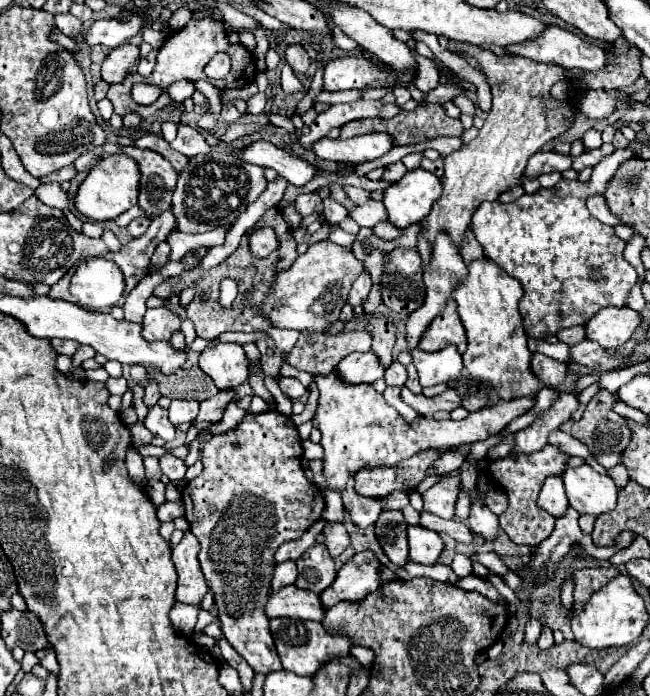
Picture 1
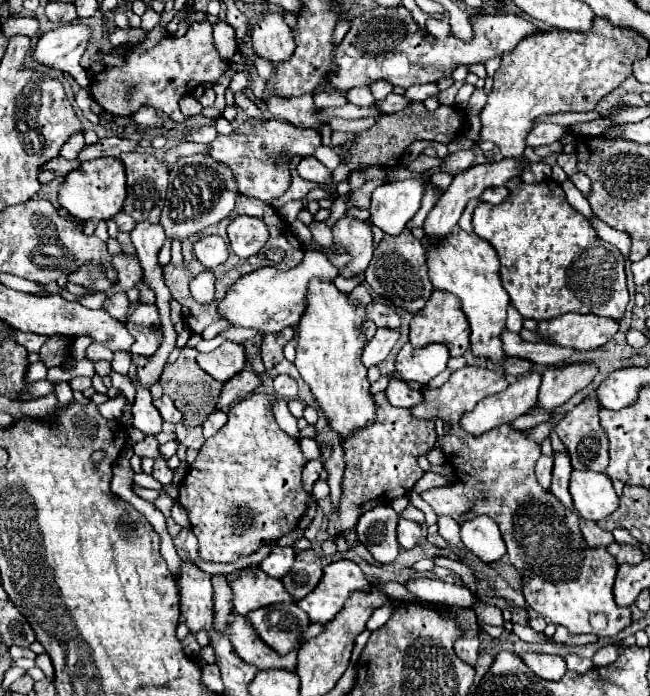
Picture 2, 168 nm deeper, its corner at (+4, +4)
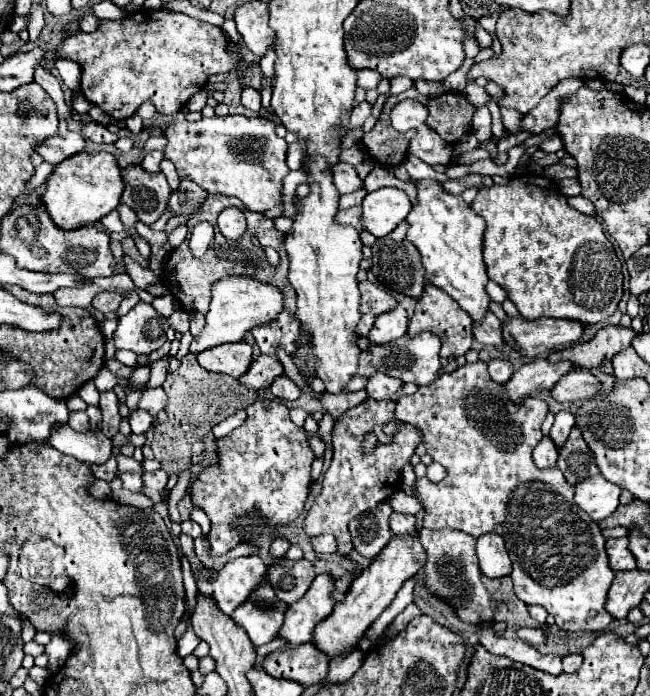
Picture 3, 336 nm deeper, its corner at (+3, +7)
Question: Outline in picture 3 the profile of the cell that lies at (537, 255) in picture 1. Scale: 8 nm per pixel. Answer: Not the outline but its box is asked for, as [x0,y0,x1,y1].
[471,174,623,324]

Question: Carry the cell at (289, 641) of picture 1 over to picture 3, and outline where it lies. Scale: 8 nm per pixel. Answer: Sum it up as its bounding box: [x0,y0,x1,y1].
[231,582,287,646]

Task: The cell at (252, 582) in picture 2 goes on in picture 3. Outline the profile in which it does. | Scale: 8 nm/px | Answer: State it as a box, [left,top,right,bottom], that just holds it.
[195,556,267,616]

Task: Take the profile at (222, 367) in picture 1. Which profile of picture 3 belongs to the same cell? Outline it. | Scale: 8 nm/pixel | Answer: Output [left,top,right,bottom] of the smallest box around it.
[197,342,251,378]

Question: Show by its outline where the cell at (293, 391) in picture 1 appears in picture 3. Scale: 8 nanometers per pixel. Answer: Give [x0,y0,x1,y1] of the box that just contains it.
[271,374,301,400]

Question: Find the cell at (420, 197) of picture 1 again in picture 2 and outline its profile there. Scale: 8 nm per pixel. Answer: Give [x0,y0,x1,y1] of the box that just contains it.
[370,173,430,235]

